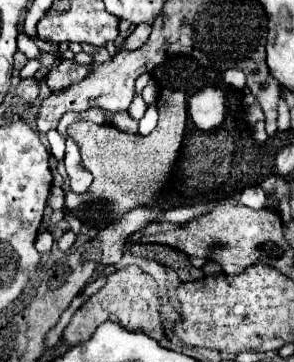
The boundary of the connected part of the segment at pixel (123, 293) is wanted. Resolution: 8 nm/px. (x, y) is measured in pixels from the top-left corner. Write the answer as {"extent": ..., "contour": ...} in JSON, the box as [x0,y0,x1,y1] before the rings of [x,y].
{"extent":[63,266,165,346],"contour":[[[127,266],[107,276],[105,286],[93,294],[71,318],[67,328],[63,330],[63,340],[67,346],[77,346],[91,338],[95,328],[107,320],[117,320],[121,326],[129,330],[139,330],[153,340],[161,340],[165,336],[165,322],[161,318],[161,302],[159,302],[159,286],[151,274],[143,272],[139,266]]]}

